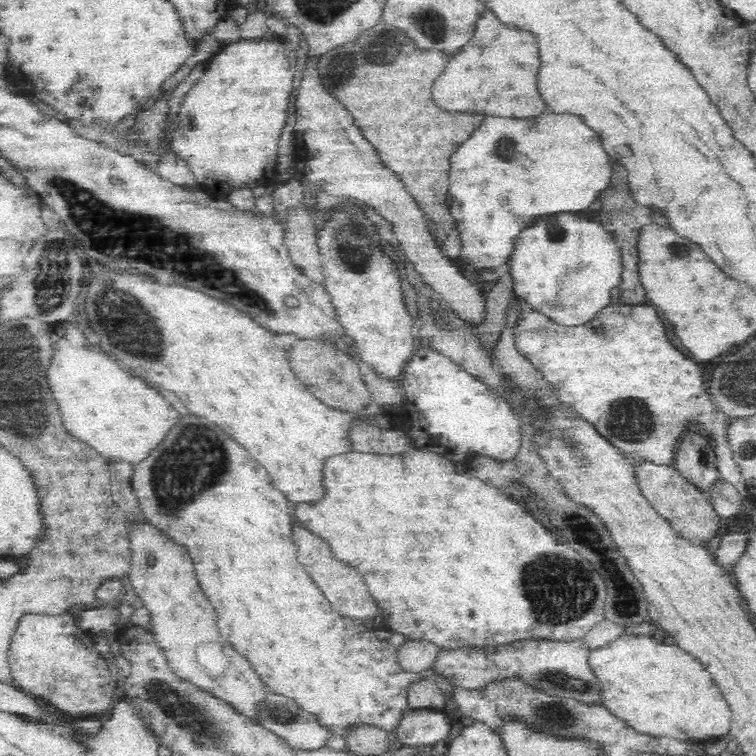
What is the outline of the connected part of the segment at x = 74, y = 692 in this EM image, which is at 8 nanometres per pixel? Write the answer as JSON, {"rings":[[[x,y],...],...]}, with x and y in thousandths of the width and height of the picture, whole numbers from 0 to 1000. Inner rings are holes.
{"rings":[[[90,808],[77,815],[29,815],[9,862],[15,905],[87,947],[106,950],[122,944],[132,948],[138,942],[144,943],[155,903],[124,856],[126,848],[126,840],[101,831],[99,816]]]}

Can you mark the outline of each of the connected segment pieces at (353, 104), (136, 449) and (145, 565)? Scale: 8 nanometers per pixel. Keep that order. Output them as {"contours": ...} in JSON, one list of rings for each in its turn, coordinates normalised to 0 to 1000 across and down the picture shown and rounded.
{"contours":[[[[528,38],[505,41],[505,46],[493,54],[495,58],[487,58],[480,70],[450,69],[439,74],[434,69],[427,73],[421,79],[423,103],[427,111],[444,124],[444,130],[460,143],[460,148],[468,156],[476,156],[476,159],[468,159],[468,164],[479,172],[479,180],[495,193],[503,214],[513,225],[519,225],[526,233],[526,238],[534,243],[537,254],[552,267],[569,294],[571,311],[583,321],[595,310],[595,306],[603,302],[604,296],[590,265],[593,222],[595,222],[593,209],[598,206],[598,201],[603,201],[608,188],[614,188],[616,183],[624,180],[627,169],[632,169],[632,164],[640,159],[640,153],[638,151],[616,153],[616,148],[590,148],[590,146],[579,143],[574,138],[574,132],[569,130],[571,108],[590,90],[585,69],[553,66],[548,61],[548,56]]],[[[89,423],[85,431],[66,427],[62,439],[71,459],[63,500],[85,561],[98,577],[116,582],[138,606],[183,614],[220,579],[230,561],[238,561],[241,550],[214,521],[190,508],[188,500],[164,492],[148,468],[122,463],[114,455],[111,434],[101,426]]],[[[175,690],[169,709],[173,747],[165,763],[167,774],[180,782],[190,804],[201,810],[196,829],[222,881],[238,897],[300,926],[315,942],[337,952],[341,931],[353,917],[349,903],[304,851],[294,852],[286,833],[286,812],[259,767],[257,741],[249,735],[249,728],[196,690]]]]}

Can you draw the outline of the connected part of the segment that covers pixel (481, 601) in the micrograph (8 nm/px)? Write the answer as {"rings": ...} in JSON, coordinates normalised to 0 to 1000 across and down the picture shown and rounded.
{"rings":[[[553,593],[545,594],[542,606],[540,598],[529,603],[497,603],[492,599],[460,598],[456,602],[439,603],[431,608],[429,619],[429,640],[431,656],[419,665],[389,665],[386,680],[392,680],[392,689],[410,698],[415,706],[426,709],[437,717],[437,725],[442,728],[442,735],[452,743],[466,746],[468,751],[476,751],[474,757],[484,765],[489,786],[497,791],[503,802],[503,817],[508,817],[519,837],[533,839],[537,847],[566,847],[582,858],[599,858],[618,854],[638,854],[649,852],[667,852],[681,847],[714,845],[737,849],[757,849],[772,845],[775,839],[800,819],[799,799],[804,791],[802,770],[796,762],[786,754],[783,743],[778,743],[772,735],[767,735],[759,725],[751,720],[738,720],[737,706],[720,698],[690,667],[683,667],[680,661],[664,656],[664,672],[659,672],[661,688],[656,688],[656,648],[651,648],[643,635],[632,635],[632,630],[611,630],[603,627],[604,610],[593,608],[593,603],[579,603],[571,598],[561,598]]]}

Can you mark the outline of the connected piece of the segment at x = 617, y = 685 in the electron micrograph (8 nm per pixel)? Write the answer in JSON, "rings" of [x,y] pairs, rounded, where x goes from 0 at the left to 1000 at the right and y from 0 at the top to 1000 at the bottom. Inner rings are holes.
{"rings":[[[824,837],[817,847],[799,857],[779,862],[778,878],[792,902],[795,919],[792,934],[824,952],[836,966],[854,974],[886,975],[919,983],[946,983],[952,974],[963,971],[966,963],[966,937],[958,929],[950,910],[944,910],[939,892],[915,873],[907,862],[889,852],[870,852],[857,841]]]}

